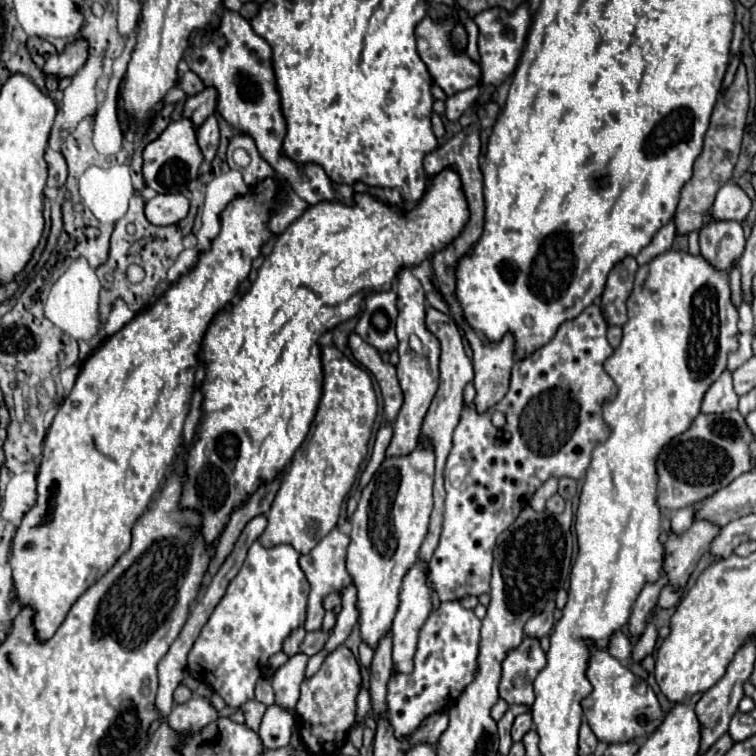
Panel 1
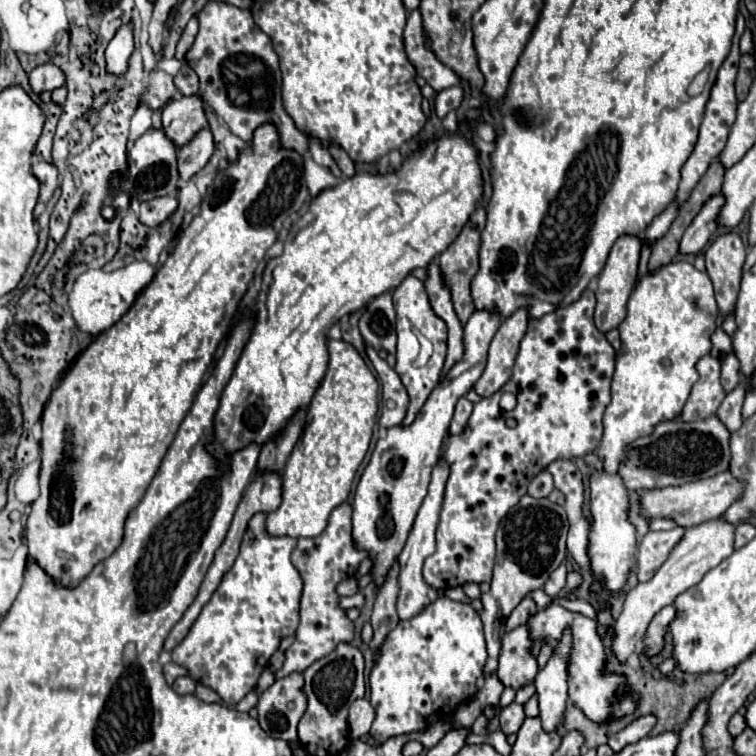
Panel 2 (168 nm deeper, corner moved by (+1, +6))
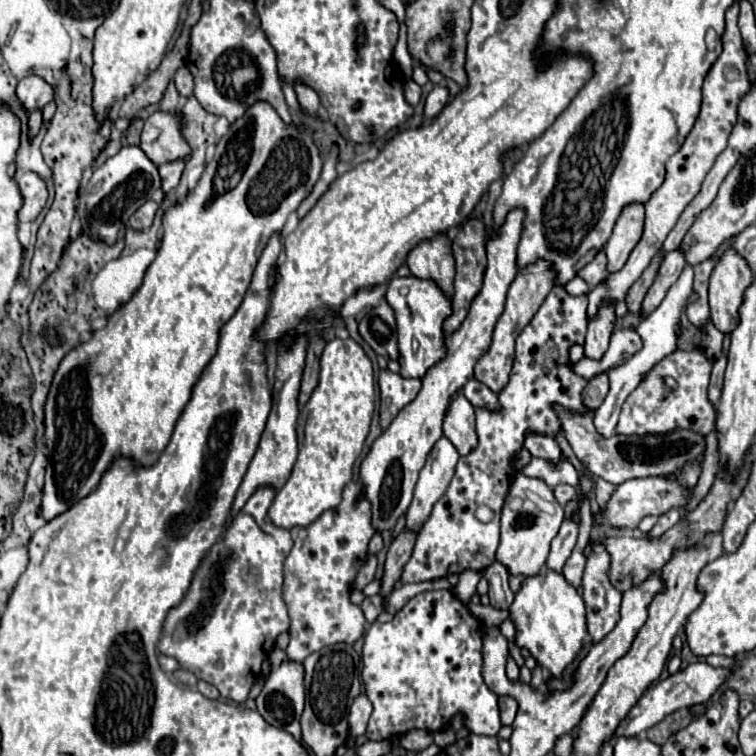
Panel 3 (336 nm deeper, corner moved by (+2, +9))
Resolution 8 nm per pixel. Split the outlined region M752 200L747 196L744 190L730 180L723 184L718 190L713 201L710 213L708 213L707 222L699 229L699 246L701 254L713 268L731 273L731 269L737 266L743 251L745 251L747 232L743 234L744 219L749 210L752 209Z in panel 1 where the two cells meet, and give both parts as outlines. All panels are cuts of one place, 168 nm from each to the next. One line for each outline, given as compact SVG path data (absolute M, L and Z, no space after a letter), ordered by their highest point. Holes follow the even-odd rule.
M730 180L718 190L707 221L743 223L749 210L752 209L751 202L745 191Z
M707 221L699 229L701 254L713 268L731 273L745 251L747 232L744 224L731 221Z

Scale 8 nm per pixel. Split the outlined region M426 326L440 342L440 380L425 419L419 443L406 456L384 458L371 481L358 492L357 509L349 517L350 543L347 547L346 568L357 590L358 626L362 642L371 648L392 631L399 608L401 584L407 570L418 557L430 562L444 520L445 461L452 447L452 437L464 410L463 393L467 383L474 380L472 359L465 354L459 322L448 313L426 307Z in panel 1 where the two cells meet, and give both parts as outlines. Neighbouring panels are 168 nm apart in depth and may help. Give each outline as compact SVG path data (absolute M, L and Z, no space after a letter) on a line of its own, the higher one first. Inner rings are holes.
M430 306L426 307L426 326L430 332L440 342L440 380L438 390L433 397L431 405L425 419L423 419L422 431L420 432L420 439L425 439L432 444L432 451L436 456L436 464L434 469L434 486L432 489L432 497L434 500L433 509L430 515L430 522L427 535L420 548L420 560L423 563L430 562L435 548L439 543L439 537L444 520L444 502L446 497L446 490L444 490L444 469L445 461L449 457L449 451L452 447L452 437L456 425L459 423L462 410L464 410L463 393L467 383L472 383L474 380L474 367L472 359L465 354L463 348L463 338L459 331L459 322L455 321L448 313L440 312Z
M425 439L406 456L388 456L384 458L372 476L371 481L358 492L357 509L349 517L351 524L350 543L347 547L346 568L351 573L352 584L357 590L357 609L359 612L358 626L362 642L371 648L378 647L379 640L392 631L393 620L399 608L399 594L401 584L407 570L415 564L425 535L427 535L430 515L434 500L432 489L434 486L434 469L436 456L432 451L432 444Z

